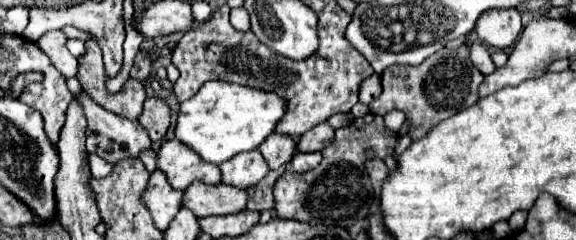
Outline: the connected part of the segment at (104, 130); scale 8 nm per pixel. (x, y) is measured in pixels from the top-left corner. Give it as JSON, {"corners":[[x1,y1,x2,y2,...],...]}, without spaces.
{"corners":[[80,92,78,100,80,100,80,106,84,108,84,116,86,116,86,122,88,122,88,128,86,128,88,154,98,154,106,162,116,164,118,158,138,158,142,150,152,148,148,132,144,132,144,128,140,128,138,122,132,122,128,118,122,118,122,116,116,116,116,114,104,110,86,92]]}

